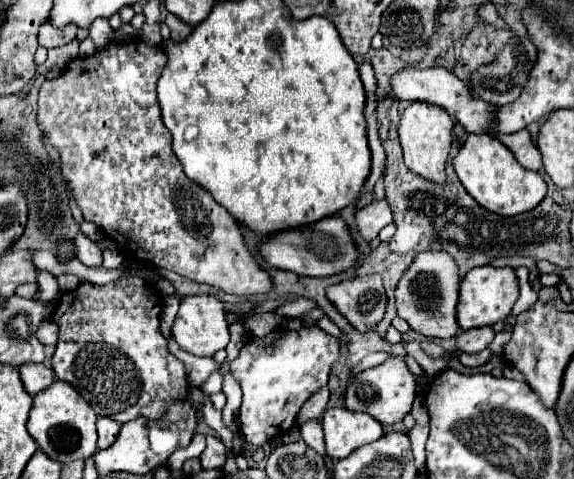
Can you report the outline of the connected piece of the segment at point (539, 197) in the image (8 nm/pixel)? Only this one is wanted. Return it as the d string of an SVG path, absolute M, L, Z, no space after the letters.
M469 133L461 145L461 151L453 157L451 163L467 193L481 207L497 215L511 217L529 211L531 207L537 207L543 201L543 195L547 191L547 185L539 171L529 171L521 167L515 155L511 155L511 151L507 151L507 147L499 143L499 139L487 133Z

